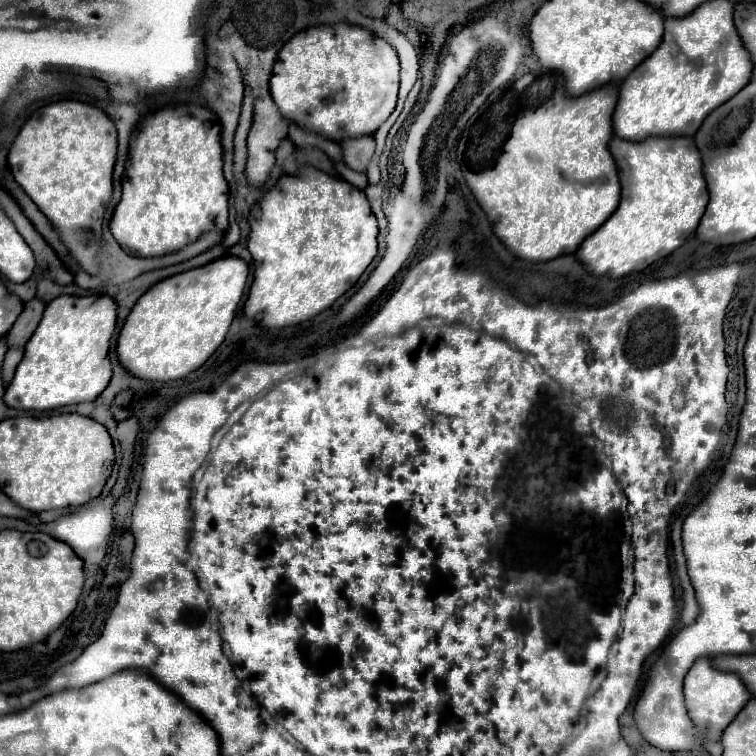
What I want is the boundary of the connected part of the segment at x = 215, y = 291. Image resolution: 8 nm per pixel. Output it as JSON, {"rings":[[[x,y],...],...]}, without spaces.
{"rings":[[[222,256],[206,266],[174,274],[154,284],[132,308],[118,338],[122,366],[138,378],[170,382],[200,368],[224,342],[244,296],[250,268],[238,256]]]}

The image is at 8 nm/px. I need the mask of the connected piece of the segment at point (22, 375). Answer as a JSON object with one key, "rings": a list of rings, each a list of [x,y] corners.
{"rings":[[[58,296],[48,306],[46,312],[34,332],[34,336],[28,340],[24,358],[16,368],[14,380],[6,388],[4,402],[12,408],[20,410],[54,410],[68,404],[80,404],[80,402],[92,402],[96,400],[102,390],[108,386],[112,378],[112,362],[108,356],[110,350],[110,338],[116,330],[116,316],[118,316],[118,304],[112,296]]]}

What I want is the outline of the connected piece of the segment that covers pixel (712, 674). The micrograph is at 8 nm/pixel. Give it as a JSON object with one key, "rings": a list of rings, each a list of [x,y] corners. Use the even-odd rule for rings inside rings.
{"rings":[[[700,658],[694,662],[690,672],[684,680],[684,696],[686,708],[690,718],[700,726],[706,728],[704,736],[708,740],[720,740],[722,730],[736,718],[740,708],[750,700],[750,692],[744,688],[744,682],[734,672],[720,672],[712,668],[712,658]]]}

